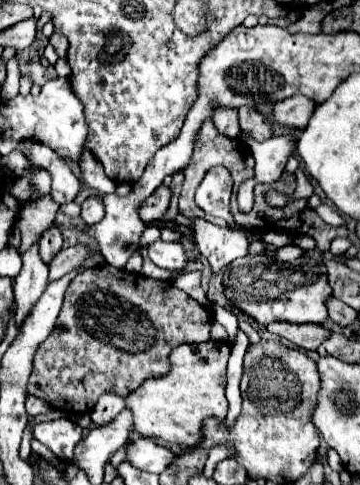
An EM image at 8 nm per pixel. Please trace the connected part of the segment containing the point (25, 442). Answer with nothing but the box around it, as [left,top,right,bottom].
[21,424,33,459]

